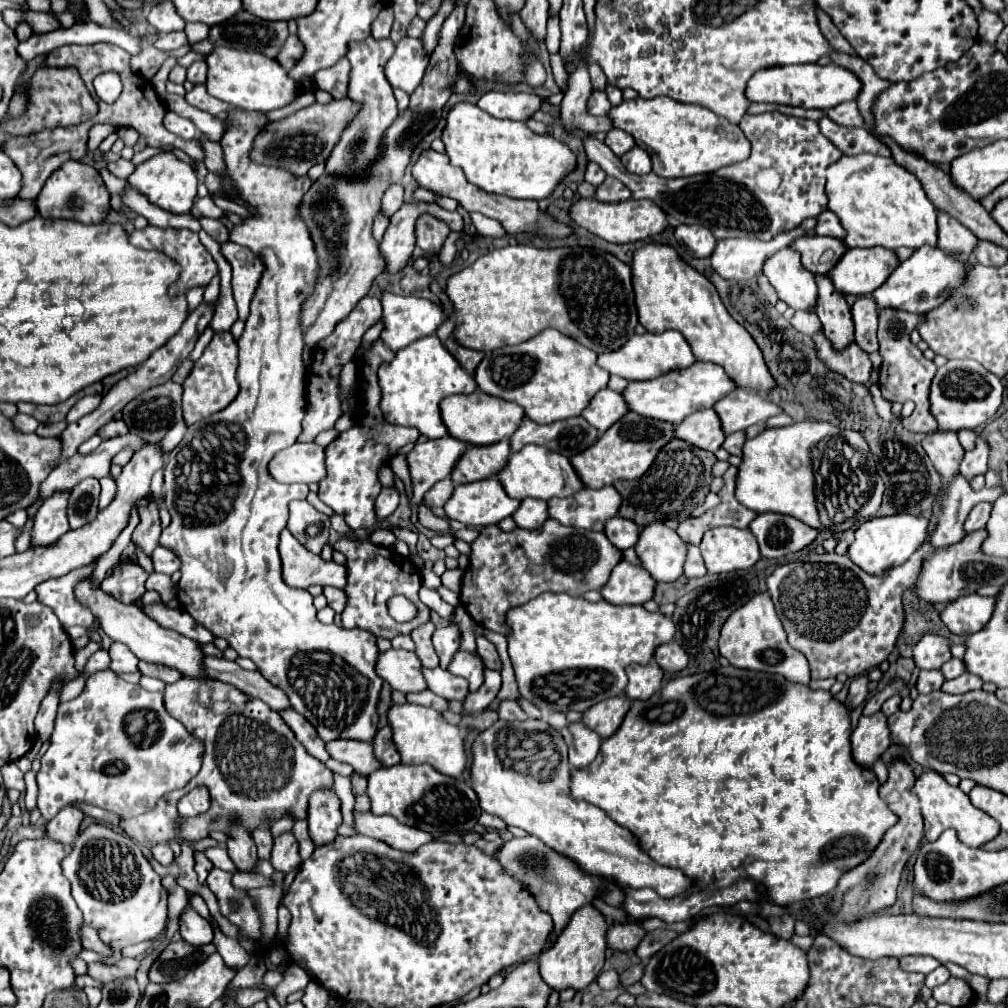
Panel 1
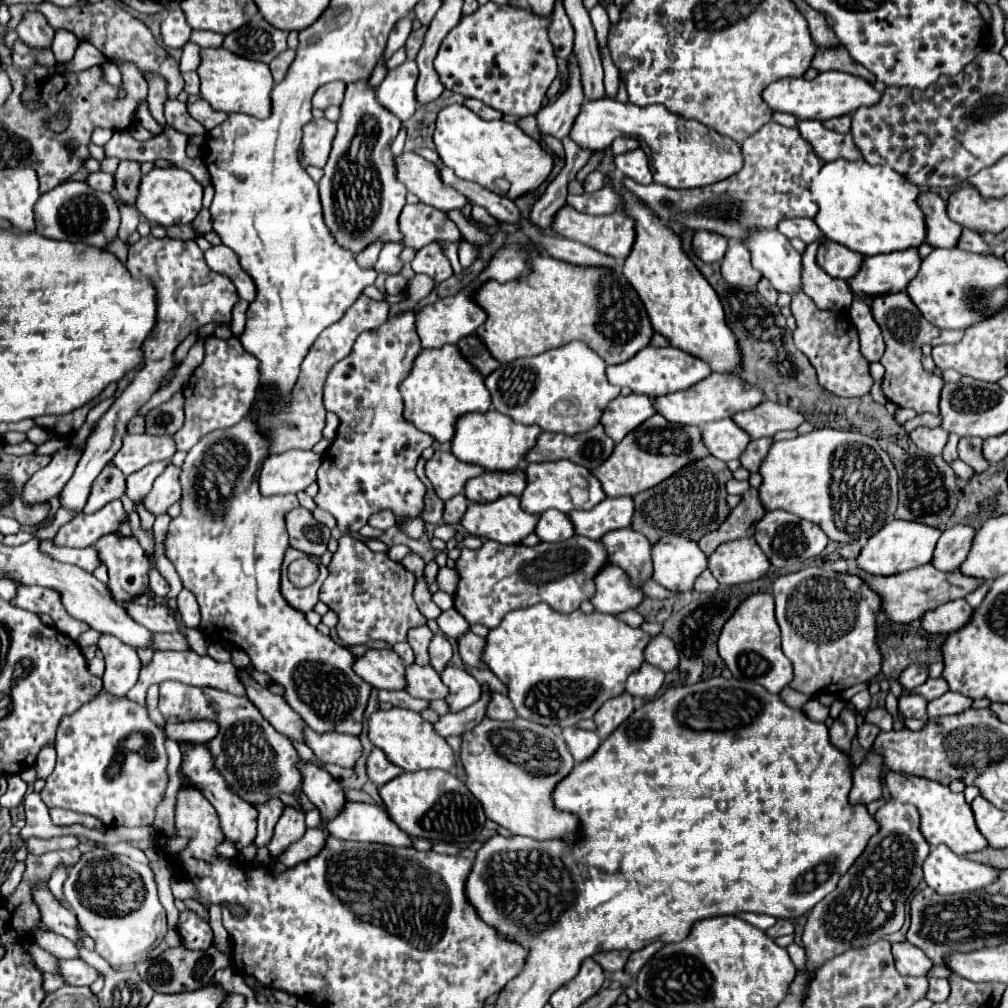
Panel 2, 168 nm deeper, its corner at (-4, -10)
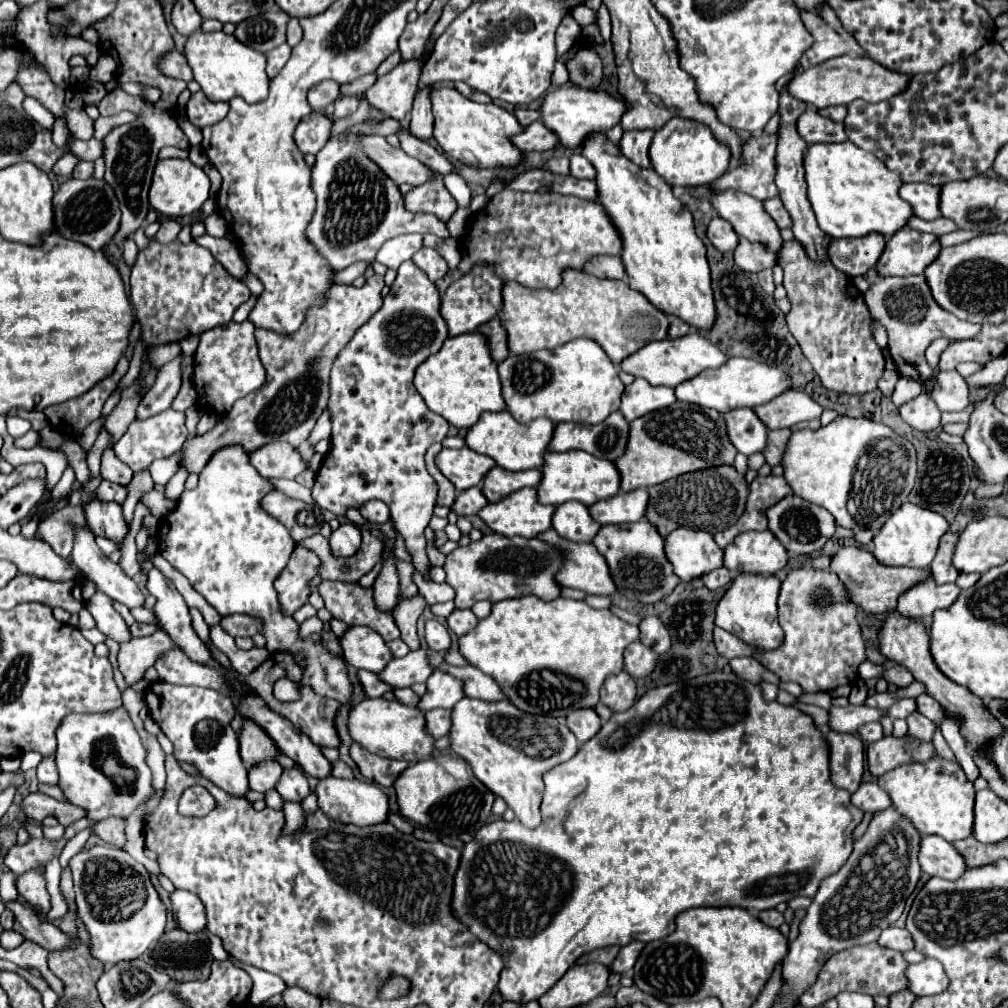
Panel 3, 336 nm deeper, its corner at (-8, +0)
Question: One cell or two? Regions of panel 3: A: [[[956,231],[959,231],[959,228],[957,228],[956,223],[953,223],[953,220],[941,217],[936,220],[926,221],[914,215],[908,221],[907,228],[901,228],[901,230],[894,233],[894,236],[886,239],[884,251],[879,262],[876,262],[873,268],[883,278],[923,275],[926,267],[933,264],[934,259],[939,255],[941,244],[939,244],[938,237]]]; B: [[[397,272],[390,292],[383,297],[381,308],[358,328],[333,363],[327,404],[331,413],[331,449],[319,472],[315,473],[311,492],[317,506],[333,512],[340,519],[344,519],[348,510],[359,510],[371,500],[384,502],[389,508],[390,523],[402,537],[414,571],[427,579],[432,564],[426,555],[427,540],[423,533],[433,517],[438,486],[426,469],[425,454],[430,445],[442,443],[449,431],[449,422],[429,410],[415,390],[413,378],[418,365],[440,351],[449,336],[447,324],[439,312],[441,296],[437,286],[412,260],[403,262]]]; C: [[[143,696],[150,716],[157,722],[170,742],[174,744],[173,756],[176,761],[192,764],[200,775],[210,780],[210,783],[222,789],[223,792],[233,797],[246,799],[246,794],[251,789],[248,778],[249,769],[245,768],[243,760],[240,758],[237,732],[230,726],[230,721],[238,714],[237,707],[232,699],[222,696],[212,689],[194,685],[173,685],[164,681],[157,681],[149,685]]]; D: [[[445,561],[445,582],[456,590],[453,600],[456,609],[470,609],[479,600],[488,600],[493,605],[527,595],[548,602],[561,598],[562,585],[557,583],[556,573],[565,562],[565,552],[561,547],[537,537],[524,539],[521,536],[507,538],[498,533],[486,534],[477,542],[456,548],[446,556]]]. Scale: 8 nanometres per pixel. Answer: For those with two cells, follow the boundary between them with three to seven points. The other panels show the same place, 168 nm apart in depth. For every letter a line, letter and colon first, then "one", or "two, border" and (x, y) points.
A: two, border (908, 227), (921, 232), (931, 233), (937, 237)
B: one
C: one
D: one

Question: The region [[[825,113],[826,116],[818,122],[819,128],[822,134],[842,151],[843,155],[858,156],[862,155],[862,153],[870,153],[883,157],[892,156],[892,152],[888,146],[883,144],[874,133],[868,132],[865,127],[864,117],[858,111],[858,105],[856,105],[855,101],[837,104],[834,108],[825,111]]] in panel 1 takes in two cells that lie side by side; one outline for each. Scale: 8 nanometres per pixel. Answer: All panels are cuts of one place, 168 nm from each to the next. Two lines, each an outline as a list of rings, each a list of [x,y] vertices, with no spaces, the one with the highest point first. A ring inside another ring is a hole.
[[[855,101],[837,104],[834,108],[825,111],[828,119],[846,127],[865,127],[864,117],[858,111],[858,105]]]
[[[828,116],[820,119],[818,125],[822,134],[831,140],[845,156],[858,156],[862,153],[883,157],[892,156],[888,146],[883,144],[874,133],[868,132],[866,127],[840,126],[828,119]]]

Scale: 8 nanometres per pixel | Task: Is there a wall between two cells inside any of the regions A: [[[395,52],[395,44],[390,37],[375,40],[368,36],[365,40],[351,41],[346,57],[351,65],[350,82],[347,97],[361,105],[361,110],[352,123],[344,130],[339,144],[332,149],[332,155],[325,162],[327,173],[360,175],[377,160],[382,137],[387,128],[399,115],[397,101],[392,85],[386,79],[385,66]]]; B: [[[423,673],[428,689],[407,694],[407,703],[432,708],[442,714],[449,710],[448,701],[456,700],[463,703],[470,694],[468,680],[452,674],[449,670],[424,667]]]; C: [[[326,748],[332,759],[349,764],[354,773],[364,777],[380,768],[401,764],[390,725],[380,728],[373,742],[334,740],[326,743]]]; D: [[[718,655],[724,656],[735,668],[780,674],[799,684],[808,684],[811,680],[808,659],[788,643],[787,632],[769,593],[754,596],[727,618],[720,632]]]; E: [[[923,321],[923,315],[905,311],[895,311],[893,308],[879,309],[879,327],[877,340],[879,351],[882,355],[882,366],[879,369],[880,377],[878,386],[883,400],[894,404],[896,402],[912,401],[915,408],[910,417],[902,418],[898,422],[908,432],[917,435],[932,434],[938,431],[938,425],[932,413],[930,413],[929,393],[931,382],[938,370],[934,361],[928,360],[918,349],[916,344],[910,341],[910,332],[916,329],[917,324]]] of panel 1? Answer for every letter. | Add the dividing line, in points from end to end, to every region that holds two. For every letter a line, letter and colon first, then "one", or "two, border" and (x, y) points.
A: one
B: two, border (428, 689), (439, 695), (449, 700)
C: two, border (373, 742), (373, 754), (383, 766)
D: one
E: one

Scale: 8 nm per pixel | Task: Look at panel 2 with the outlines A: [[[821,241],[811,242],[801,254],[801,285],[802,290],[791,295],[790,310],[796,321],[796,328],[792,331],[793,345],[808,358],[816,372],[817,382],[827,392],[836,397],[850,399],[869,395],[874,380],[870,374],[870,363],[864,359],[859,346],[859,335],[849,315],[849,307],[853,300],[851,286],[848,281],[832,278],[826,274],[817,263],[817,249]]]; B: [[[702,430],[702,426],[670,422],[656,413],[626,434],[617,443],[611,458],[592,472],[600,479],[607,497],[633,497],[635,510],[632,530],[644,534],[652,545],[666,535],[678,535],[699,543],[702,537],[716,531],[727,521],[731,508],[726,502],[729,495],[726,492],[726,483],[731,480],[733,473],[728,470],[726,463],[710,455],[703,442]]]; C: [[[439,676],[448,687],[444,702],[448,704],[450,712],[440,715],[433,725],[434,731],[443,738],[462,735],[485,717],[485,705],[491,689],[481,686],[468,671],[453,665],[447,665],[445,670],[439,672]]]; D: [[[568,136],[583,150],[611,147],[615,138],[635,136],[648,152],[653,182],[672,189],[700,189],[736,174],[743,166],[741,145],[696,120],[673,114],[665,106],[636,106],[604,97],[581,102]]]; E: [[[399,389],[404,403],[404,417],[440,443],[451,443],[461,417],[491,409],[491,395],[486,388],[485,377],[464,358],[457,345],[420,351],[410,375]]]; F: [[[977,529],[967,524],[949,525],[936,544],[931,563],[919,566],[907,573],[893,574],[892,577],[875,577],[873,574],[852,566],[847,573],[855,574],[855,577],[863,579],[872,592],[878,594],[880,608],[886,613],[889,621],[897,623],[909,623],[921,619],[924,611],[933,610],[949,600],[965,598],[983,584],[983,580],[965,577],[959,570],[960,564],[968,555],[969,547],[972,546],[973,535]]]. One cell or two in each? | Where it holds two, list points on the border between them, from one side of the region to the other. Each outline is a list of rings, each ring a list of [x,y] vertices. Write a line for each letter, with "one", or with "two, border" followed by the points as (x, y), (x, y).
A: two, border (801, 290), (821, 308), (836, 312), (843, 309), (848, 311)
B: two, border (710, 455), (685, 465), (666, 479), (648, 489), (639, 491), (633, 497)
C: two, border (481, 686), (481, 694), (474, 703), (460, 711), (450, 712)
D: one
E: one
F: two, border (931, 563), (941, 572), (950, 572), (958, 569)

